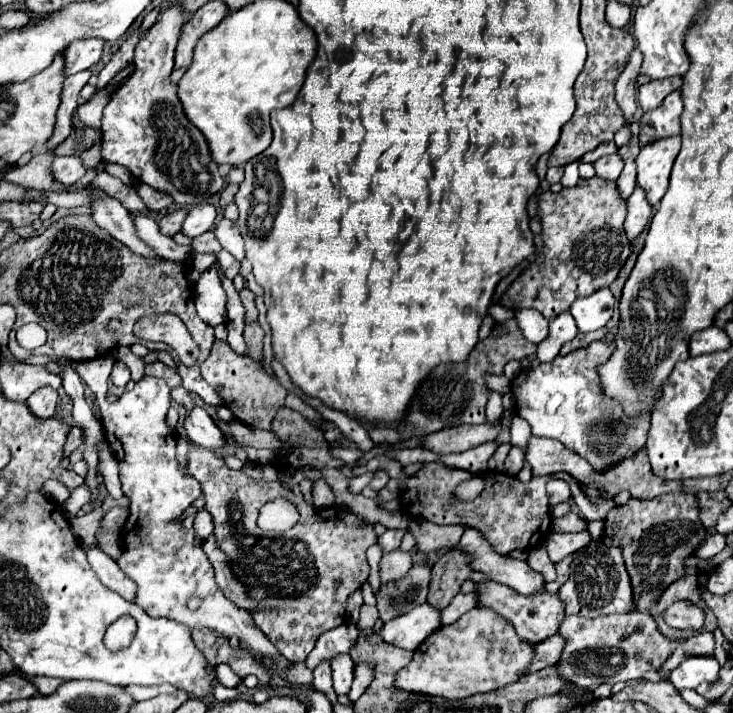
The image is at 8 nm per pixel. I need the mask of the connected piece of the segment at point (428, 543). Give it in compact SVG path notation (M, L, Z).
M417 518L411 522L409 530L413 532L417 540L415 548L425 554L433 554L433 552L449 550L457 546L465 528L463 526L437 526L437 524L425 522L423 518Z

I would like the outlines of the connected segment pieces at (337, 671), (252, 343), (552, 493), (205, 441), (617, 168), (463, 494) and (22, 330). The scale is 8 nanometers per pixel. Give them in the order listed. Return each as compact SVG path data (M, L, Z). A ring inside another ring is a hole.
M341 654L331 660L331 670L333 670L333 688L337 696L345 696L351 692L353 684L353 674L355 674L355 662L351 656Z
M251 322L245 326L245 342L247 342L247 356L261 364L263 358L263 328L259 322Z
M551 480L547 484L547 496L549 496L549 502L555 506L555 504L561 504L561 502L569 502L571 500L571 490L569 490L569 484L565 480Z
M193 406L187 412L187 416L183 420L183 428L185 428L189 440L199 446L217 450L217 448L223 448L223 444L225 444L223 432L217 428L213 418L207 414L207 410L201 406Z
M611 154L611 156L603 156L595 162L595 172L599 178L609 180L609 182L617 182L619 174L623 170L623 160L619 158L619 154Z
M473 476L471 480L459 484L455 494L461 500L473 500L473 498L477 498L481 494L481 490L483 490L483 478L481 476Z
M28 323L20 327L16 332L16 339L21 347L33 350L36 345L44 344L47 333L39 323Z

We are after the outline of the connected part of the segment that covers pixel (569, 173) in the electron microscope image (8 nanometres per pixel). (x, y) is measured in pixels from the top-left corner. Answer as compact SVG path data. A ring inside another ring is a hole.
M575 161L564 167L564 174L560 183L564 188L573 187L579 179L579 161Z

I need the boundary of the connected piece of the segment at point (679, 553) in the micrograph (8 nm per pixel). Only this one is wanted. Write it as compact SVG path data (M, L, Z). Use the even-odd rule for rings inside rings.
M675 492L675 494L665 494L661 498L653 498L653 500L635 500L631 498L625 506L615 506L607 518L605 518L605 538L611 536L613 532L613 542L623 550L623 558L625 558L625 566L631 578L631 586L633 586L633 602L635 602L635 610L639 612L649 612L651 606L655 606L655 602L659 602L659 596L663 594L663 590L679 580L685 574L685 560L687 556L691 556L707 538L707 530L699 520L699 502L693 494L683 494L683 492Z

